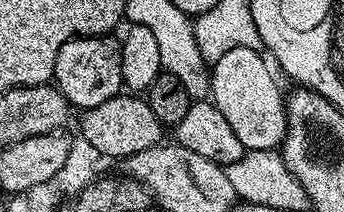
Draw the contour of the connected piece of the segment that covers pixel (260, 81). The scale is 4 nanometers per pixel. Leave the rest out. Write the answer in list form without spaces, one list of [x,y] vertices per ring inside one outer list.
[[[233,47],[233,51],[221,55],[210,70],[210,100],[225,115],[226,122],[247,151],[278,150],[287,133],[285,93],[279,90],[271,74],[272,66],[269,61],[267,66],[266,60],[268,58],[258,49]]]

